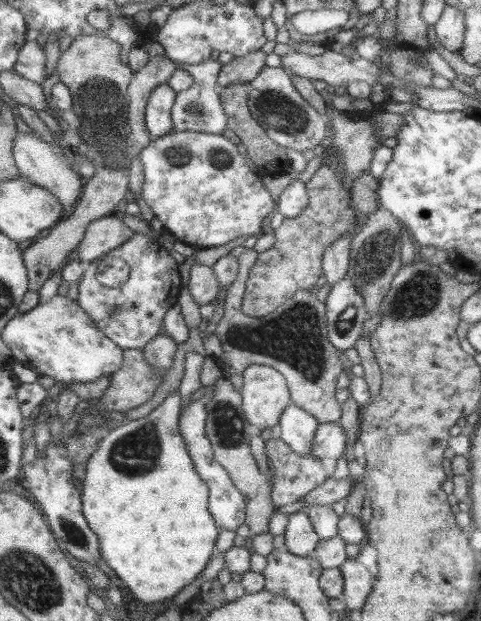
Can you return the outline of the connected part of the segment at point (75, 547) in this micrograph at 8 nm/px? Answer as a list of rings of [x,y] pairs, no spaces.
[[[108,419],[106,425],[88,429],[78,439],[70,437],[64,439],[62,443],[60,441],[50,442],[44,453],[37,453],[35,462],[25,462],[24,465],[23,475],[25,480],[22,485],[32,492],[36,503],[40,505],[40,510],[60,547],[75,556],[78,561],[92,564],[97,568],[99,568],[97,563],[102,557],[100,543],[98,542],[98,536],[90,529],[82,513],[81,490],[73,480],[72,465],[74,463],[87,463],[90,456],[96,451],[101,437],[119,425],[122,425],[122,423]]]

